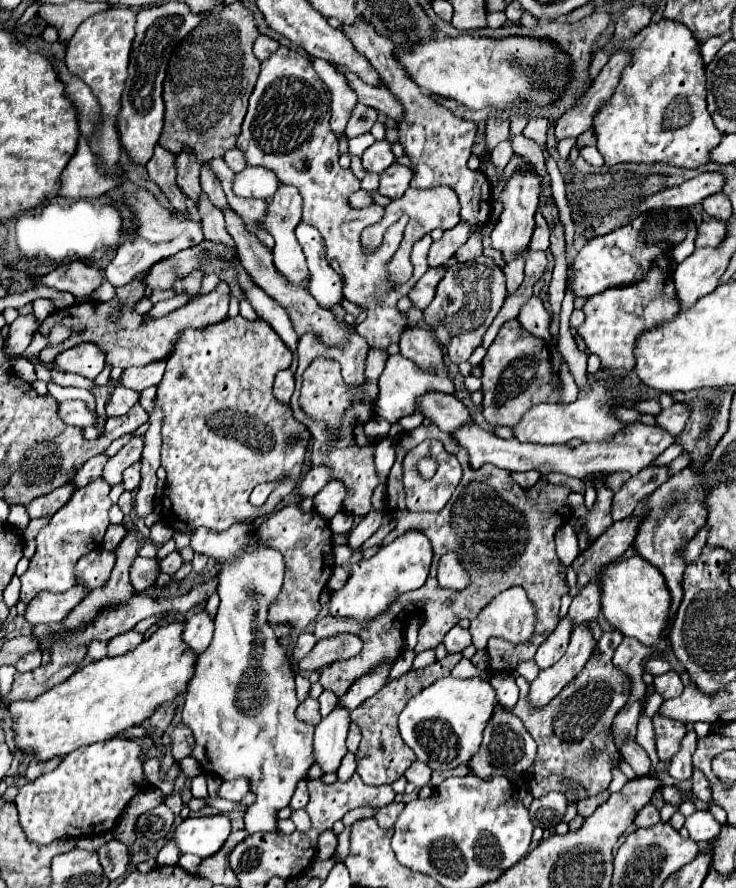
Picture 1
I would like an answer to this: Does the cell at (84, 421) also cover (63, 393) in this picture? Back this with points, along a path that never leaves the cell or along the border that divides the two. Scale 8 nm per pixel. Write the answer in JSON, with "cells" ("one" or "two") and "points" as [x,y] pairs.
{"cells":"two","points":[[59,402],[67,400],[82,400],[87,403],[87,406],[91,410],[95,411]]}

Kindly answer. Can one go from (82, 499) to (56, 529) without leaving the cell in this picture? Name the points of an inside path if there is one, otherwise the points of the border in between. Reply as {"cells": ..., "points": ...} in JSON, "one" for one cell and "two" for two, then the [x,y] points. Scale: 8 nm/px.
{"cells":"one","points":[[77,518]]}

